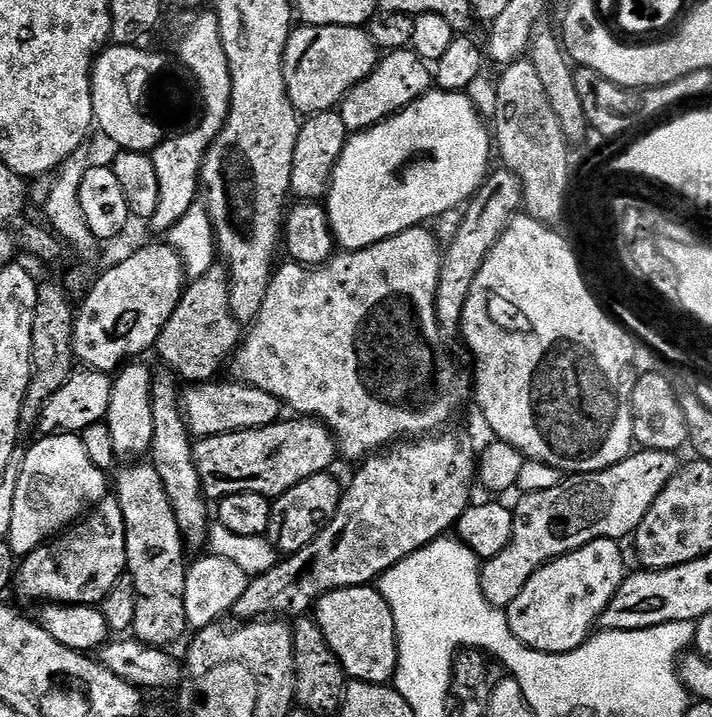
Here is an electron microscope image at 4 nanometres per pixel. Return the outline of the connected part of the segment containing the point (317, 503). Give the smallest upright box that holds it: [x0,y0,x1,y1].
[266,471,342,554]

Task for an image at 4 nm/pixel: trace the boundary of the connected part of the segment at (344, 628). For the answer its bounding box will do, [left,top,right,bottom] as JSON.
[314,586,396,684]

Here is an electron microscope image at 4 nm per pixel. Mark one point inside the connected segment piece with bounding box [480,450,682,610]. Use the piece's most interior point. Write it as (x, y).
(554, 522)

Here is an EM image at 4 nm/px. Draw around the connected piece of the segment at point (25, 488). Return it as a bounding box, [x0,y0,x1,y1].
[7,435,110,558]

